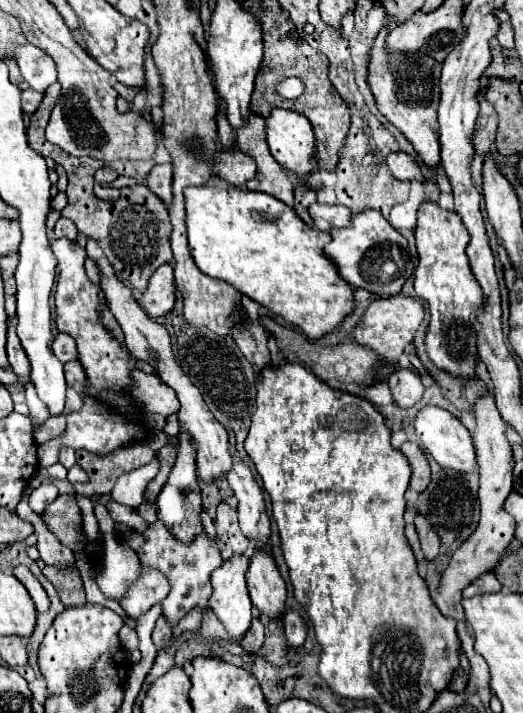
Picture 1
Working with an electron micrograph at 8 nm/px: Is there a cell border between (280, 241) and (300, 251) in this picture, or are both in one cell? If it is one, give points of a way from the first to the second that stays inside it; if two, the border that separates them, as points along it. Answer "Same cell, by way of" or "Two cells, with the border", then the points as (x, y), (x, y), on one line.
Same cell, by way of (300, 245)

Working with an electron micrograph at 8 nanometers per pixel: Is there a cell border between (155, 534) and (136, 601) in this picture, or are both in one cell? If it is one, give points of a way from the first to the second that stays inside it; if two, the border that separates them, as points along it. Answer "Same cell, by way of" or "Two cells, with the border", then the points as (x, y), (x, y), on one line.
Two cells, with the border (143, 565), (159, 569), (169, 579), (171, 590), (169, 590), (169, 595), (160, 605)

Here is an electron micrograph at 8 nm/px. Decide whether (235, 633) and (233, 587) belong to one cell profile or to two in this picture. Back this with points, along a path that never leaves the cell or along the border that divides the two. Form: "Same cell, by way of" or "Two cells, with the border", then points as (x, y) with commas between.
Same cell, by way of (240, 610)

